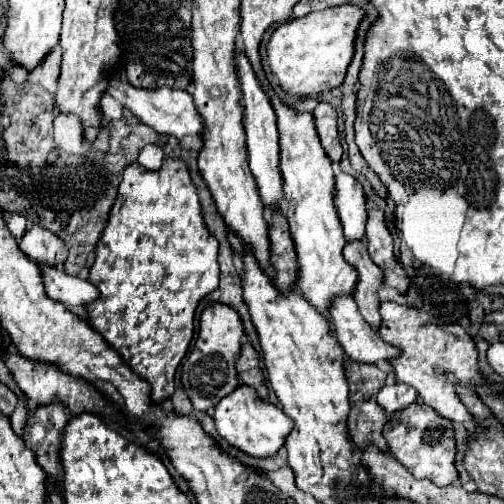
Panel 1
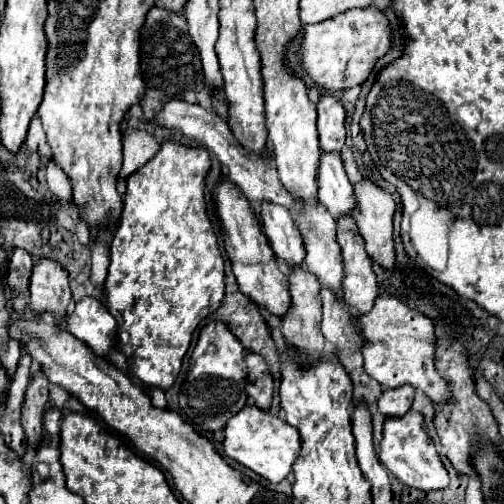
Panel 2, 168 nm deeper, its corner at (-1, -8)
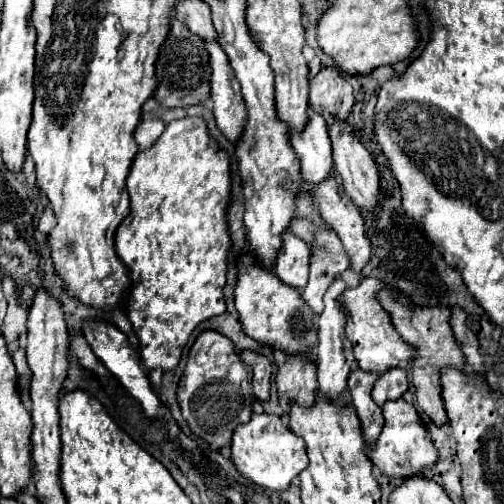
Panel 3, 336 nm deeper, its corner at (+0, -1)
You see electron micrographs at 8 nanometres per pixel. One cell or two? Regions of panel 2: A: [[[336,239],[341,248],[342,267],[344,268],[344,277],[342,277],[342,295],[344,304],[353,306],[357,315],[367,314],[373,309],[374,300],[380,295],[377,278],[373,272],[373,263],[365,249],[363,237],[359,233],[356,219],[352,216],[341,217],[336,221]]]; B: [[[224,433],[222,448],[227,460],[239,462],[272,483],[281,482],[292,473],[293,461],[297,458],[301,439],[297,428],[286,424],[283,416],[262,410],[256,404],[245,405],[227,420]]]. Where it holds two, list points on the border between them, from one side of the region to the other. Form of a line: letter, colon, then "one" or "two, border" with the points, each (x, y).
A: one
B: one

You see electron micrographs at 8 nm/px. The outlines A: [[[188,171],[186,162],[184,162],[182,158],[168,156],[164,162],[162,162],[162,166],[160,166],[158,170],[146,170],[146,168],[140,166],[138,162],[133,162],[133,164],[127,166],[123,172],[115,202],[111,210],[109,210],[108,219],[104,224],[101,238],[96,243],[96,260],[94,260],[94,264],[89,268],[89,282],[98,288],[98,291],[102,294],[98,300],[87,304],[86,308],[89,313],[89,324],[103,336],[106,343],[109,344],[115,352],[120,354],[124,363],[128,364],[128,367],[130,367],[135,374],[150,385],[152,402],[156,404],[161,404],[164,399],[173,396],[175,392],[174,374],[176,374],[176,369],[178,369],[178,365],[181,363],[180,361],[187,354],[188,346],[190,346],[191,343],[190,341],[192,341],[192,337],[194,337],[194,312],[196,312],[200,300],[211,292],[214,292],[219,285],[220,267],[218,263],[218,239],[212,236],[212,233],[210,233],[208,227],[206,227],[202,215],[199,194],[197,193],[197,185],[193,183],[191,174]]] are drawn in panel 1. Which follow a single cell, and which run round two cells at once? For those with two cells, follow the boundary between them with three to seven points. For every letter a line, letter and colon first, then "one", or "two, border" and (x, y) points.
A: one

